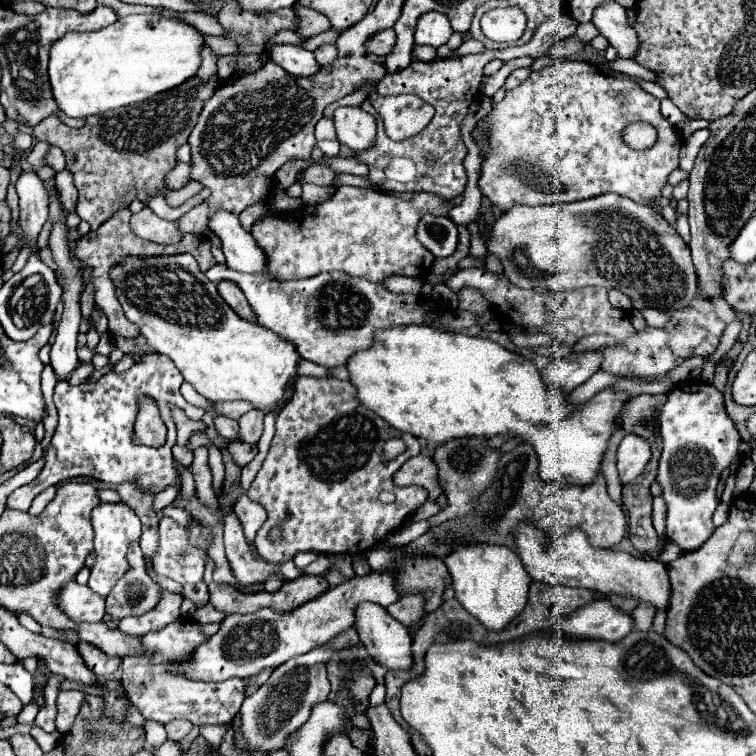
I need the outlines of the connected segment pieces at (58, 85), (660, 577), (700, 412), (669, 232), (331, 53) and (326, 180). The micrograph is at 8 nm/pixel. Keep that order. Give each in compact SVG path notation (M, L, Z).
M138 14L138 16L118 18L108 28L102 28L98 32L68 34L52 46L50 66L48 66L52 92L58 102L58 108L64 114L70 114L72 118L88 118L92 114L102 114L108 110L130 106L134 102L148 100L160 92L172 90L182 82L194 78L198 68L202 66L200 52L204 46L206 42L196 28L172 18L164 18L158 14L150 16Z
M532 524L516 532L516 546L518 546L518 556L522 558L528 574L538 582L546 582L554 586L578 586L602 594L634 596L638 602L646 602L656 610L664 610L670 604L672 588L670 588L668 572L660 560L644 560L620 550L592 548L588 544L588 538L580 530L572 530L570 534L558 540L558 546L548 546L546 550L544 532L536 532Z
M688 380L674 386L660 412L662 456L656 480L668 504L666 538L682 552L698 550L714 532L712 514L718 506L716 486L720 472L738 458L740 434L728 418L722 394L706 382Z
M600 194L596 198L570 204L512 208L496 220L492 240L486 246L494 256L500 258L508 280L520 288L574 290L584 286L608 286L622 290L640 306L662 312L686 308L698 292L692 256L678 232L650 206L636 204L616 194Z
M324 44L314 51L314 55L322 66L326 66L332 60L336 60L336 47L333 44Z
M314 164L302 174L302 182L312 182L318 186L336 186L336 172L328 164Z

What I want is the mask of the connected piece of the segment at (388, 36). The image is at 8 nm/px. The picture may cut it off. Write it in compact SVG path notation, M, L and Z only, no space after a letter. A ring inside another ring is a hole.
M392 28L380 32L380 36L372 36L372 40L368 40L368 52L376 54L376 56L388 56L392 52L396 44L396 32Z

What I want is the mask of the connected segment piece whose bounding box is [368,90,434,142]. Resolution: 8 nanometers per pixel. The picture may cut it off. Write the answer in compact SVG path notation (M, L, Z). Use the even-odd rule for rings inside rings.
M372 90L368 92L368 98L376 112L382 116L388 138L394 142L402 142L420 134L434 116L434 108L418 96L384 98Z

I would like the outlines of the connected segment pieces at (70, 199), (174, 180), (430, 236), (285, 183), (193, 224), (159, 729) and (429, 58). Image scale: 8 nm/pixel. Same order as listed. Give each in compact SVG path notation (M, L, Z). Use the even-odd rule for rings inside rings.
M68 170L58 172L54 176L54 186L58 190L64 216L68 216L68 212L74 212L76 210L76 200L78 200L78 192L76 192L76 186L72 182L72 174Z
M178 162L178 164L168 172L168 176L164 178L164 182L166 182L166 186L168 186L170 190L180 190L182 186L188 184L188 176L190 176L190 166L184 164L184 162Z
M424 214L418 224L418 240L436 256L448 258L456 252L458 230L456 224L444 216Z
M292 160L292 164L286 164L284 170L280 170L276 174L276 180L278 180L278 186L280 188L288 188L296 182L296 172L300 172L300 168L306 164L306 160Z
M202 202L200 206L192 208L188 214L184 214L180 218L180 230L184 234L192 232L192 234L208 234L208 204Z
M146 722L146 726L144 726L144 730L146 730L146 750L148 752L154 752L156 748L160 748L162 744L164 744L164 740L166 740L166 730L164 730L164 726L162 724L156 724L156 722Z
M414 46L414 54L416 54L416 58L418 58L420 62L434 62L434 60L438 60L436 50L434 50L434 48L428 48L428 46L424 46L424 48Z

